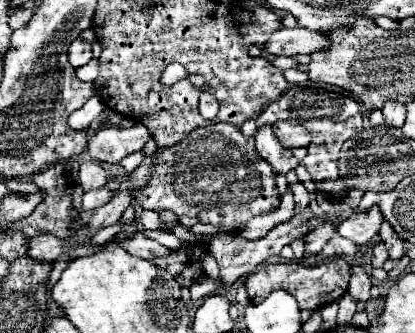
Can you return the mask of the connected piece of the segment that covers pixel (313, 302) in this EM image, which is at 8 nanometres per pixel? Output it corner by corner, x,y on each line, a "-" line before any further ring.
331,259
329,263
321,263
321,265
313,265
313,267
305,267
301,263
267,263
263,269
251,273
245,277
245,285
247,285
247,293
251,303
261,303
271,291
277,289
285,289
289,291
297,303
299,309
319,309
325,303
333,303
337,299
341,299
347,293
347,285
349,285
349,277
351,277
351,265
343,259

